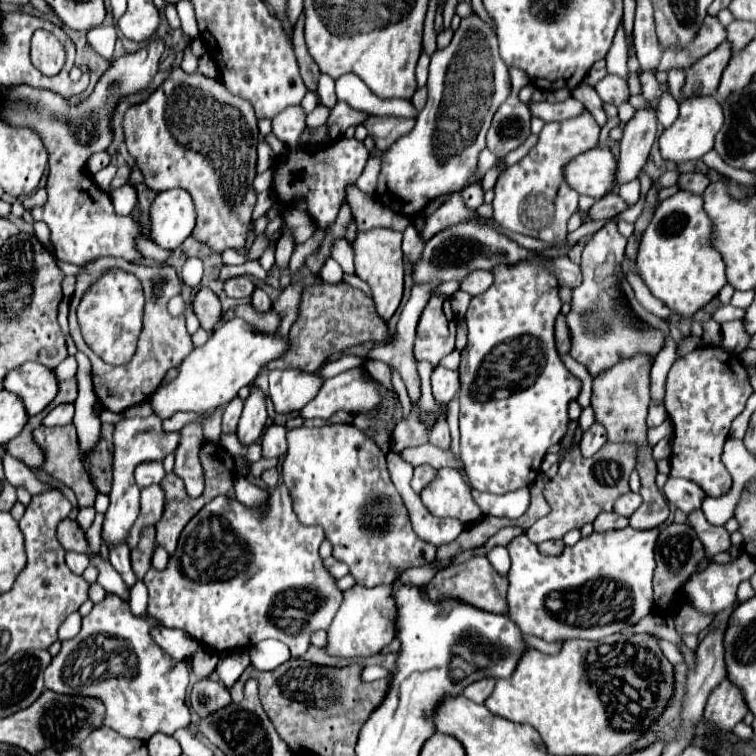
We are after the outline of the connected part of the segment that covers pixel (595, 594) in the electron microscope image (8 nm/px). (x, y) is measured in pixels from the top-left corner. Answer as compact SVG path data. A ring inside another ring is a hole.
M631 526L621 530L593 532L581 538L575 546L565 546L559 556L543 556L537 546L525 536L513 538L507 544L511 556L509 570L509 616L525 634L533 634L543 638L545 642L567 640L567 638L585 638L599 640L615 632L629 632L629 628L651 612L653 588L651 578L655 570L655 538L659 528L655 530L633 530Z

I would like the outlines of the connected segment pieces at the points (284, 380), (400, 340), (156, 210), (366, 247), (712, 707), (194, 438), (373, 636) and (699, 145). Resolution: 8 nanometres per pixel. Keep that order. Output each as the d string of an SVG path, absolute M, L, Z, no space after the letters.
M271 370L269 372L269 396L277 414L299 412L311 398L323 380L317 374L301 370Z
M429 284L429 286L413 286L411 290L411 298L405 304L397 330L395 330L395 340L391 344L385 346L375 346L369 350L369 358L375 360L383 360L391 366L395 366L401 374L401 378L405 380L409 398L417 404L421 390L419 390L419 376L417 376L417 362L413 358L413 338L415 338L415 326L419 320L419 314L423 312L427 300L431 298L431 290L437 284Z
M187 190L159 192L151 204L151 240L163 248L177 248L191 236L195 222L197 214Z
M373 228L369 232L359 232L353 240L355 252L355 272L373 290L373 302L383 320L388 321L400 305L403 297L403 250L401 232L391 228Z
M723 678L723 682L711 690L705 704L705 720L721 730L733 730L733 726L749 712L747 702L739 686Z
M185 426L181 430L181 442L175 450L175 474L185 482L187 494L197 498L203 492L203 468L199 462L199 450L203 446L201 426Z
M353 586L343 592L343 604L333 618L333 624L327 632L329 644L327 652L331 656L371 656L381 652L395 638L395 602L391 602L391 586L363 588Z
M695 96L679 104L679 116L673 122L673 126L665 128L659 138L659 148L665 160L673 162L687 162L687 160L699 160L703 158L711 148L715 134L723 126L723 108L713 96Z

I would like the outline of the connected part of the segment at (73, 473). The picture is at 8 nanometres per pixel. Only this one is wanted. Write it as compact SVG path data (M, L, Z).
M39 426L33 436L37 444L47 452L47 462L43 468L57 480L65 482L75 492L81 506L91 506L95 502L97 490L91 486L89 476L83 468L75 426Z

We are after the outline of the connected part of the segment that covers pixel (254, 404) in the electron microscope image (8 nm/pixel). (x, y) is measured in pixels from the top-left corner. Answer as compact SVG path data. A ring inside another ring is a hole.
M257 388L251 390L251 396L245 400L245 408L239 420L239 428L237 428L237 436L239 442L243 446L253 444L263 428L265 428L265 420L267 420L267 410L265 410L265 394L259 392Z

